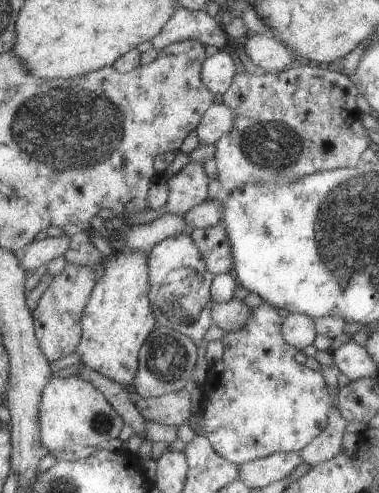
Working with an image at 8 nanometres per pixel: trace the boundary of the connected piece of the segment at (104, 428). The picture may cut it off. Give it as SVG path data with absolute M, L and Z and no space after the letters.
M52 377L45 385L40 401L41 443L48 451L77 453L85 447L97 447L103 441L119 437L125 421L107 397L91 382L80 377Z

